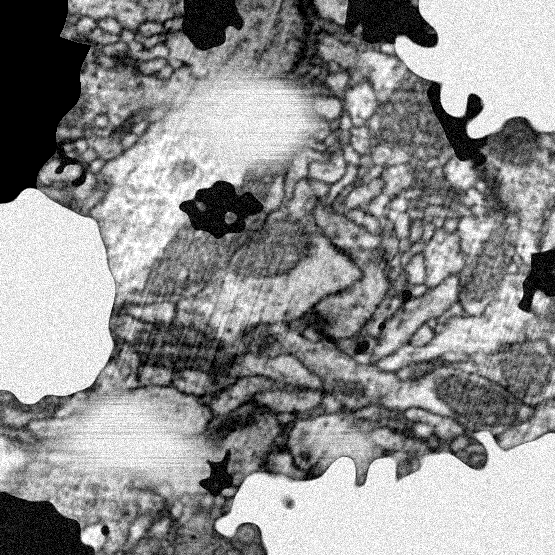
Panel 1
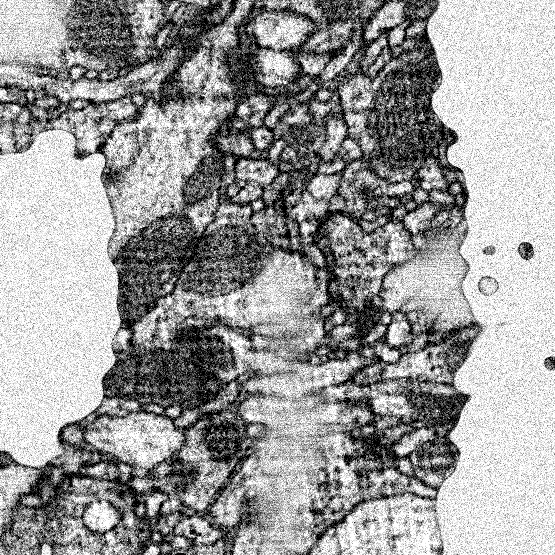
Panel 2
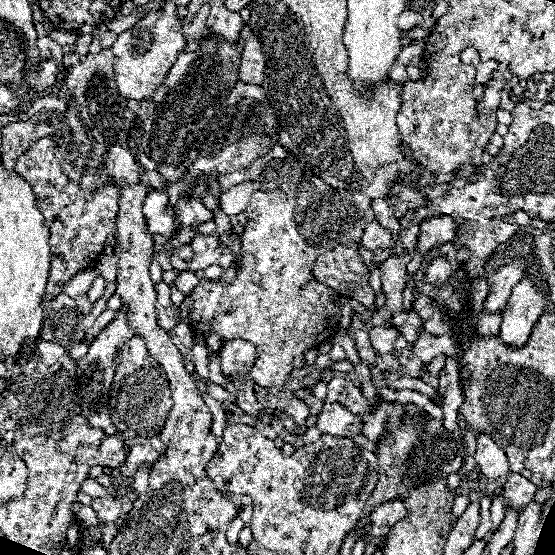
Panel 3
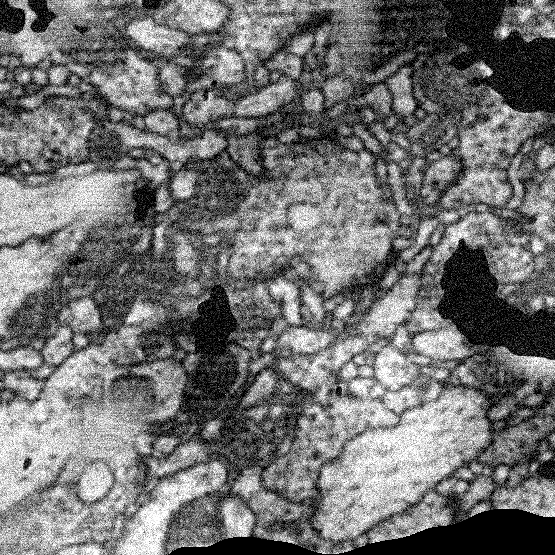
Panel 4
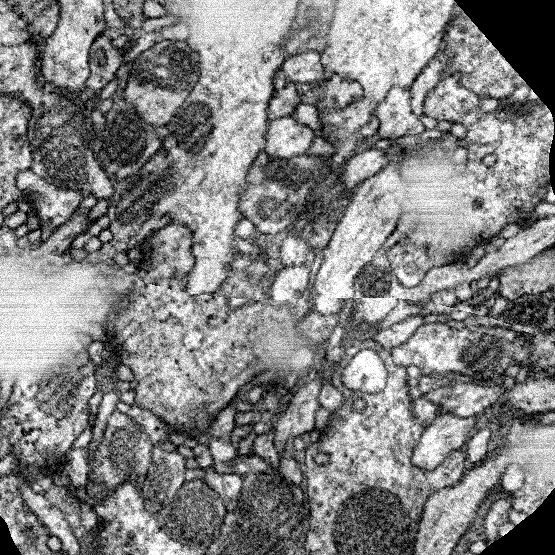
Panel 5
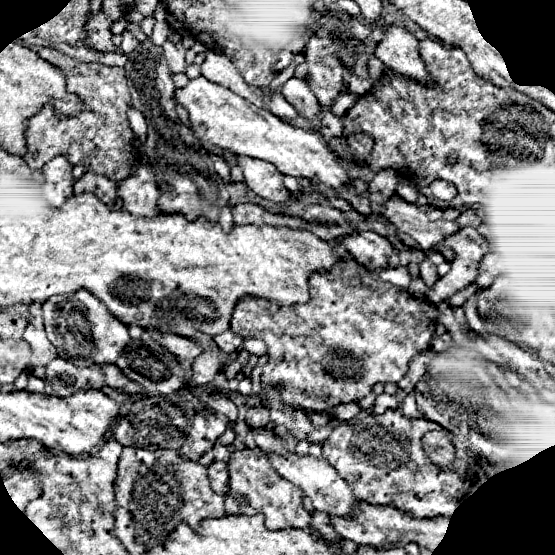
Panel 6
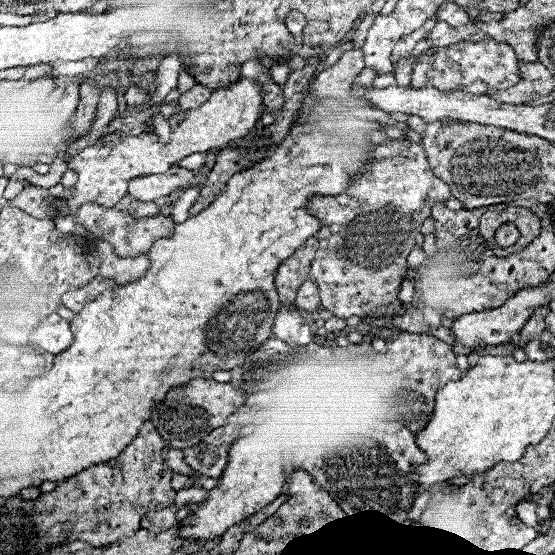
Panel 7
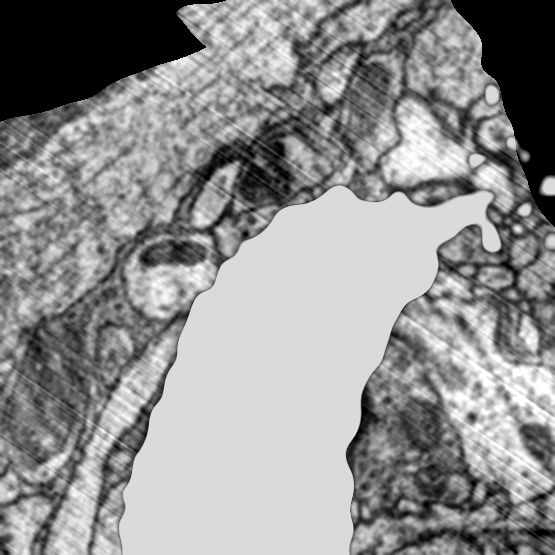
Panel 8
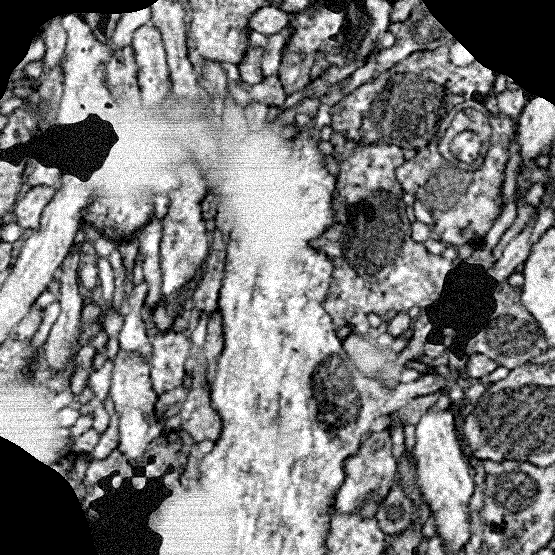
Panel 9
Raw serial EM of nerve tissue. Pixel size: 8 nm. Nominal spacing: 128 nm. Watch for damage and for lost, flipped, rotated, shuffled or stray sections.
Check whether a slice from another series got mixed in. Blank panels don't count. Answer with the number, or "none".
8

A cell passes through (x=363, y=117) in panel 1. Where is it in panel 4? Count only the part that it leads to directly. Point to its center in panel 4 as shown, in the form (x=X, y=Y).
(x=312, y=100)

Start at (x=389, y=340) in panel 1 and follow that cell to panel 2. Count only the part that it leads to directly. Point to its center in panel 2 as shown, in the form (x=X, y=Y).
(x=401, y=284)

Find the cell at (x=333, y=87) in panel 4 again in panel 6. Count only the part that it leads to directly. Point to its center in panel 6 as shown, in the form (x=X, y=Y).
(x=471, y=248)

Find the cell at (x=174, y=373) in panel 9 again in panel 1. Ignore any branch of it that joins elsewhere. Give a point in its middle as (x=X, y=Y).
(x=331, y=173)

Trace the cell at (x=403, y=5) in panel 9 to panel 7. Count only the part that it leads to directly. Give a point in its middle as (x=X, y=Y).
(x=538, y=82)

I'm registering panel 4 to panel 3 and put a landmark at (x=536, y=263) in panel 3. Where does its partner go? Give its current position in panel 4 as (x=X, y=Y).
(x=162, y=21)

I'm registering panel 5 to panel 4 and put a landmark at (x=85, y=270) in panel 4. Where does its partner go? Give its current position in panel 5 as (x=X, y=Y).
(x=308, y=171)

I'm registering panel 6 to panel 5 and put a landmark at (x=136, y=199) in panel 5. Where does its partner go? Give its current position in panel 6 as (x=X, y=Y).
(x=199, y=341)

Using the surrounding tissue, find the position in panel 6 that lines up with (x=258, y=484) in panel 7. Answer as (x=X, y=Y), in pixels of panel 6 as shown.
(x=80, y=436)

